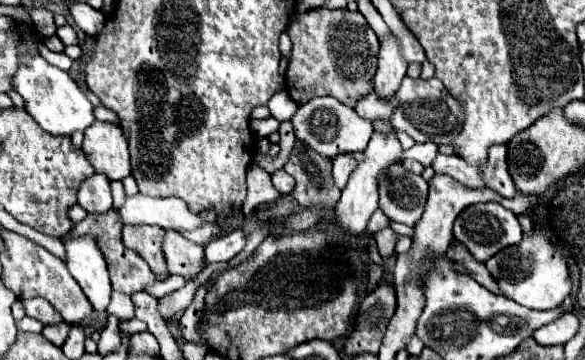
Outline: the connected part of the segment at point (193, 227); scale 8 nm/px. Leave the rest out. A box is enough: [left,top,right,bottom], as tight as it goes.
[117,194,221,244]

